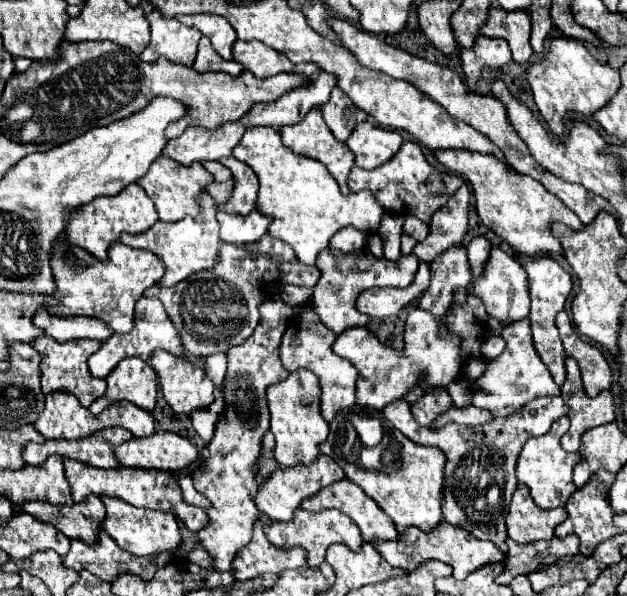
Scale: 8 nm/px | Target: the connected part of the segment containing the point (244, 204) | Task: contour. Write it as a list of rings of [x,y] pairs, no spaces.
[[[227,157],[227,159],[221,159],[221,163],[229,167],[235,177],[235,189],[231,193],[231,199],[221,209],[231,213],[241,213],[241,215],[251,213],[257,203],[257,189],[259,189],[257,175],[247,163],[241,163],[239,159]]]

